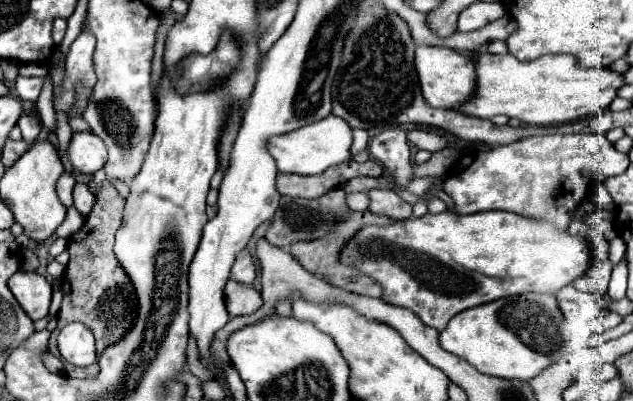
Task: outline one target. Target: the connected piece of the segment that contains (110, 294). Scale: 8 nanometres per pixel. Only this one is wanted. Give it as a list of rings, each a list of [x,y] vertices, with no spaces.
[[[105,179],[95,195],[95,205],[91,213],[87,215],[85,225],[69,239],[67,249],[71,259],[61,279],[63,303],[57,315],[59,325],[51,333],[51,343],[49,343],[49,351],[57,357],[59,357],[59,351],[57,351],[55,339],[57,339],[57,333],[67,323],[73,323],[73,321],[85,323],[97,339],[97,351],[105,351],[109,345],[115,345],[117,341],[121,341],[137,319],[135,287],[113,253],[113,241],[121,225],[123,205],[125,205],[125,199],[121,199],[121,195],[111,185],[111,181]]]

